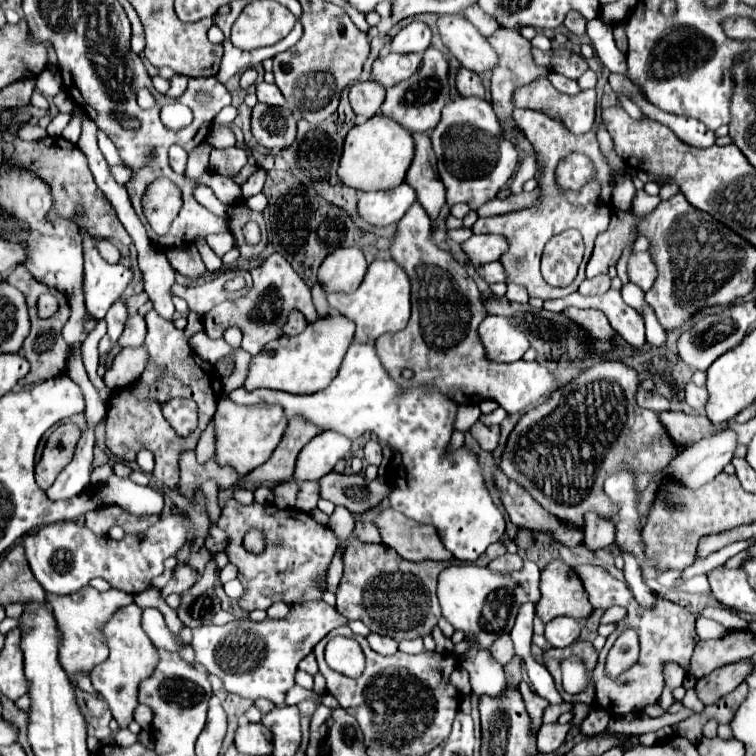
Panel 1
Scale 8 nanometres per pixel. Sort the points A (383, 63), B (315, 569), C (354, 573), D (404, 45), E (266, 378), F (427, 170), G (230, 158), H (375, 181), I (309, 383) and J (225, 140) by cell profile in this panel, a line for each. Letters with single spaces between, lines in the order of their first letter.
A
B
C
D
E I
F
G
H
J

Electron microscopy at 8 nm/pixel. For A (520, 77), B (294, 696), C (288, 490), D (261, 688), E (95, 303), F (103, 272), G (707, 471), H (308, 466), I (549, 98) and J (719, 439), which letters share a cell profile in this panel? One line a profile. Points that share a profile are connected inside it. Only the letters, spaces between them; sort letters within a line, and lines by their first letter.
A
B
C
D
E F
G J
H
I

